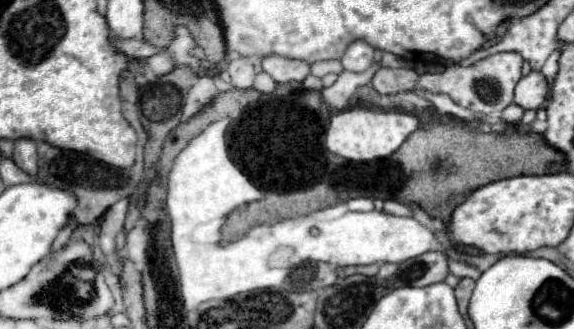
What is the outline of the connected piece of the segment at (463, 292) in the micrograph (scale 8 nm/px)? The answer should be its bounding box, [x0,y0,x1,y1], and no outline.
[455,278,475,308]

